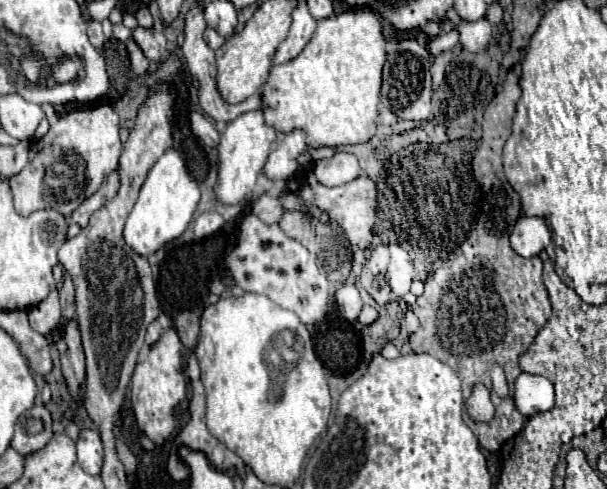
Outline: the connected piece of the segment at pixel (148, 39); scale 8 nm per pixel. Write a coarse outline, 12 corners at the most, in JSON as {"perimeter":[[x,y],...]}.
{"perimeter":[[136,28],[132,38],[148,60],[160,60],[166,36],[154,28]]}

